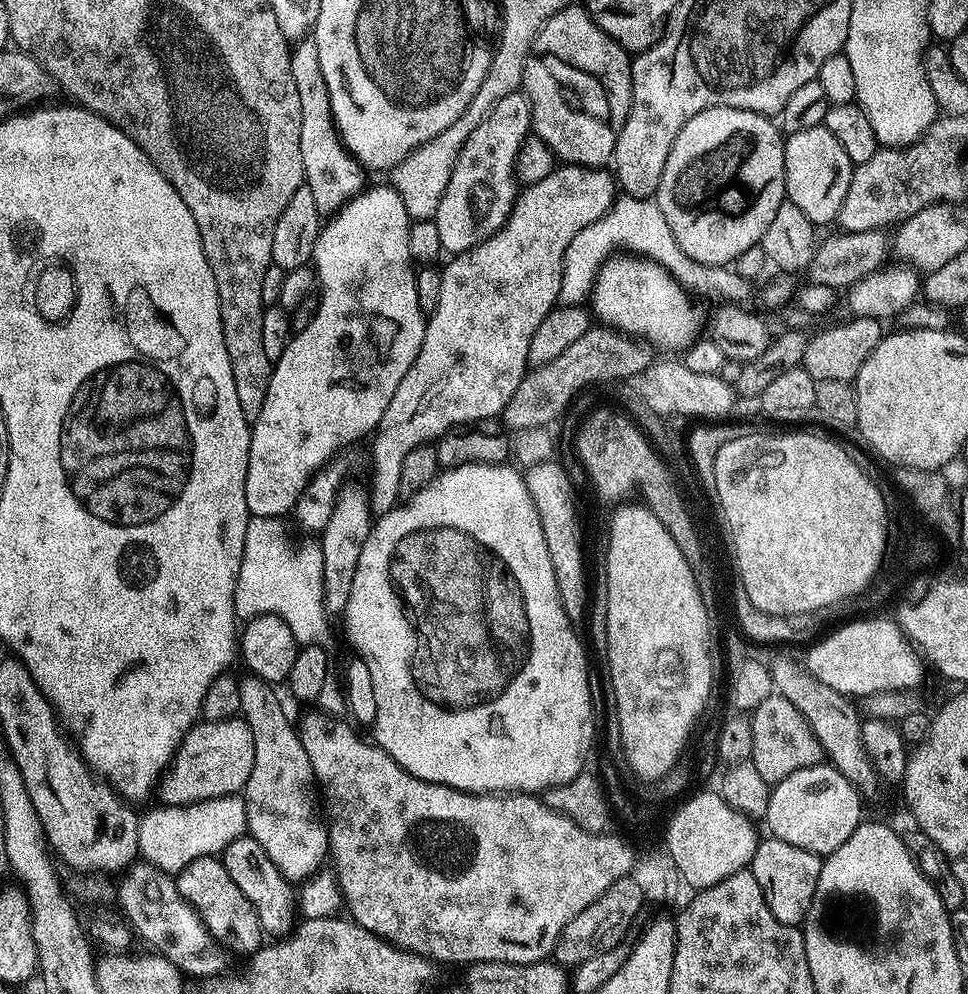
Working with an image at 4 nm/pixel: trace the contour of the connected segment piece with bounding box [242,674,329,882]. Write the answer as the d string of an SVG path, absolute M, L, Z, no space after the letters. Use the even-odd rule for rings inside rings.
M248 674L248 684L242 685L244 704L256 704L256 725L252 729L258 749L258 774L253 775L250 781L250 835L258 842L258 846L262 846L262 850L266 850L266 858L270 858L274 866L278 866L278 870L288 881L307 882L323 869L320 867L329 859L328 830L318 807L316 775L310 766L310 758L306 758L297 725L288 721L288 716L276 697L277 689L266 681L256 684L256 676L251 674Z

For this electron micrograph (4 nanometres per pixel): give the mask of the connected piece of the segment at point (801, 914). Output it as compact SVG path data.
M775 838L761 839L756 846L756 853L750 865L758 886L762 886L762 898L770 906L770 914L783 924L803 925L818 886L818 874L822 863L821 857L810 850L801 850Z

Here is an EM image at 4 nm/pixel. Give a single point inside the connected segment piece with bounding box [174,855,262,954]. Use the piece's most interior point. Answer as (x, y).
(230, 920)

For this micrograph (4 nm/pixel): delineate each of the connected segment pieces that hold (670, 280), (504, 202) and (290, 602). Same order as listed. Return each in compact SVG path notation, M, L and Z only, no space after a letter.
M641 254L613 255L605 260L592 283L590 312L601 325L635 338L653 349L683 350L698 339L700 312L692 305L689 289L658 261Z
M523 91L498 98L490 114L474 126L470 138L466 138L466 146L462 146L458 154L458 162L454 162L450 182L446 182L446 194L442 194L434 217L445 253L455 254L473 248L507 222L518 195L514 175L516 154L531 126L530 102Z
M252 516L246 526L246 546L242 550L242 566L238 570L238 582L236 583L236 589L234 590L234 610L237 617L241 621L247 622L269 612L274 614L278 618L282 618L282 622L286 622L286 626L290 626L290 634L294 634L297 645L303 646L306 644L318 644L323 645L324 639L328 636L328 619L330 619L330 613L324 605L324 579L322 578L322 550L319 543L315 539L312 540L295 540L292 537L290 529L284 525L285 521L278 516Z

